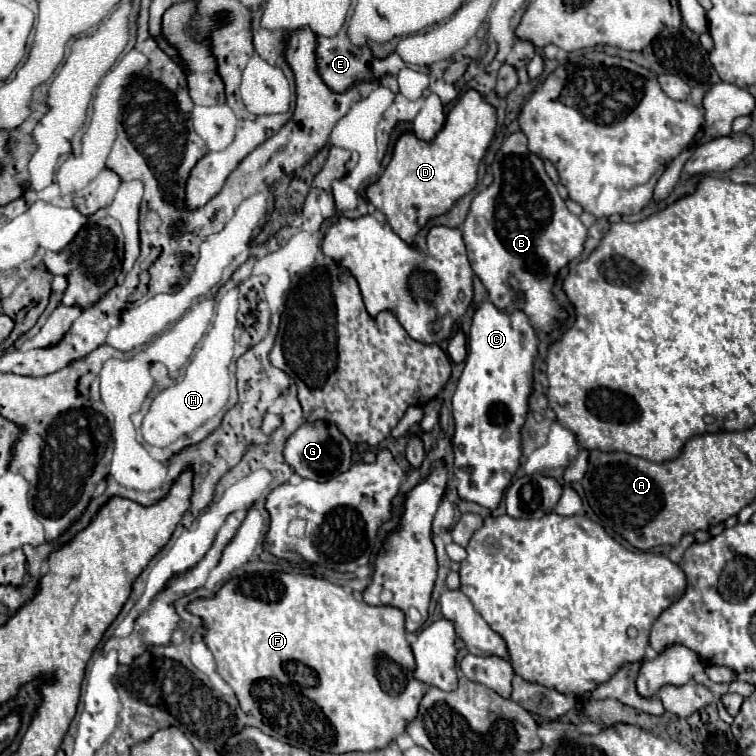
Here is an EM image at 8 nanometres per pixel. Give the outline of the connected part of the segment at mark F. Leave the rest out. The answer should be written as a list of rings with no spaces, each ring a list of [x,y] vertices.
[[[260,572],[260,574],[242,574],[226,582],[218,594],[212,598],[198,598],[190,602],[188,610],[204,620],[204,642],[214,654],[218,674],[222,676],[217,683],[218,694],[226,693],[240,702],[240,708],[261,721],[261,730],[272,737],[282,738],[295,746],[314,748],[320,752],[332,754],[346,754],[346,752],[374,752],[386,748],[394,742],[400,734],[404,734],[406,726],[416,718],[418,704],[426,694],[426,684],[414,678],[414,656],[408,650],[406,642],[406,628],[404,628],[404,614],[394,606],[370,606],[364,602],[356,602],[352,594],[348,594],[342,586],[332,584],[324,578],[304,576],[304,574],[282,574],[282,572]]]

